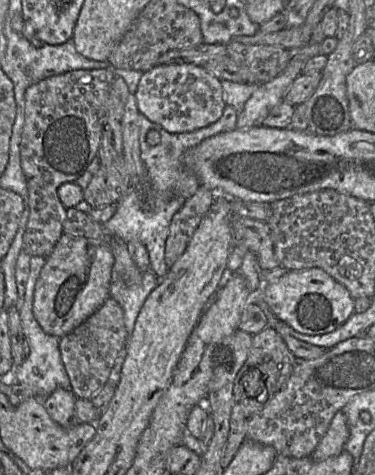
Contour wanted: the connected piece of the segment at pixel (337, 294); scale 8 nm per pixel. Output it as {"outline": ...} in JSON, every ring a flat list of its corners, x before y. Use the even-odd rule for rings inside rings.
{"outline":[[320,268,289,270,279,279,264,284,263,296,273,314,293,328,307,335,321,335,334,331,354,313,354,301,349,291]]}

